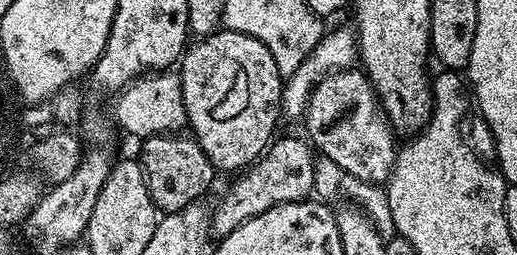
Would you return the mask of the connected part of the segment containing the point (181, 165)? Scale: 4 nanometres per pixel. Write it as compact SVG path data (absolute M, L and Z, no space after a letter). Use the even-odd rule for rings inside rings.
M158 133L156 137L148 137L142 142L143 157L141 164L145 171L145 179L149 187L149 195L153 199L156 210L166 215L176 213L185 207L196 204L207 193L207 188L215 181L217 170L215 164L201 151L194 136Z

